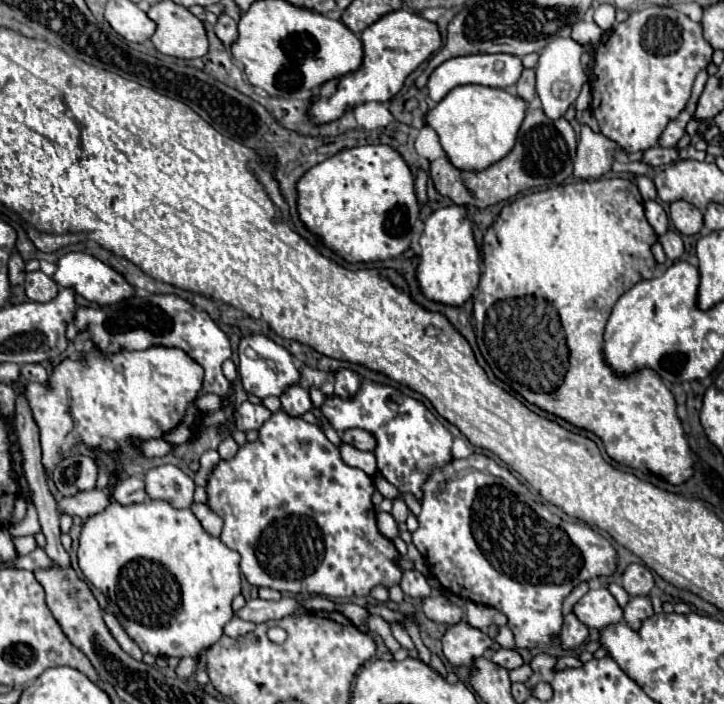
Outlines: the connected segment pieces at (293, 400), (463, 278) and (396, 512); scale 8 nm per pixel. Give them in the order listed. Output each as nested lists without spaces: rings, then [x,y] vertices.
[[[302,386],[286,388],[284,394],[280,396],[280,402],[282,402],[282,410],[292,418],[300,418],[302,414],[312,410],[310,394]]]
[[[448,206],[436,210],[426,222],[420,236],[420,260],[416,266],[416,280],[420,292],[446,306],[464,306],[478,288],[480,280],[480,252],[472,236],[472,222],[464,206]]]
[[[394,500],[394,508],[392,508],[392,516],[394,516],[394,520],[400,524],[400,526],[404,526],[404,522],[406,522],[406,518],[408,518],[408,506],[404,504],[404,500]]]

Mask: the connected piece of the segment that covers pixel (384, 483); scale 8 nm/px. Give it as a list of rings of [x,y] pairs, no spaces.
[[[376,476],[375,486],[376,486],[376,489],[382,494],[382,496],[384,496],[384,498],[387,498],[390,500],[400,498],[398,489],[392,484],[390,484],[387,480],[385,480],[385,478],[381,478],[381,480],[379,480],[379,478],[377,478]]]

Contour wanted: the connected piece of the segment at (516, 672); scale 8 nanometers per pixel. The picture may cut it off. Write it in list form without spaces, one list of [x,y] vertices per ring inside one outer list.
[[[523,664],[522,666],[509,672],[511,682],[525,682],[532,675],[532,669],[528,664]]]

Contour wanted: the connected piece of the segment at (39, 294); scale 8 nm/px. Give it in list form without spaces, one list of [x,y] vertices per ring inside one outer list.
[[[42,270],[28,272],[24,288],[26,288],[26,296],[32,302],[48,302],[54,300],[58,294],[58,284],[52,278],[48,278]]]

